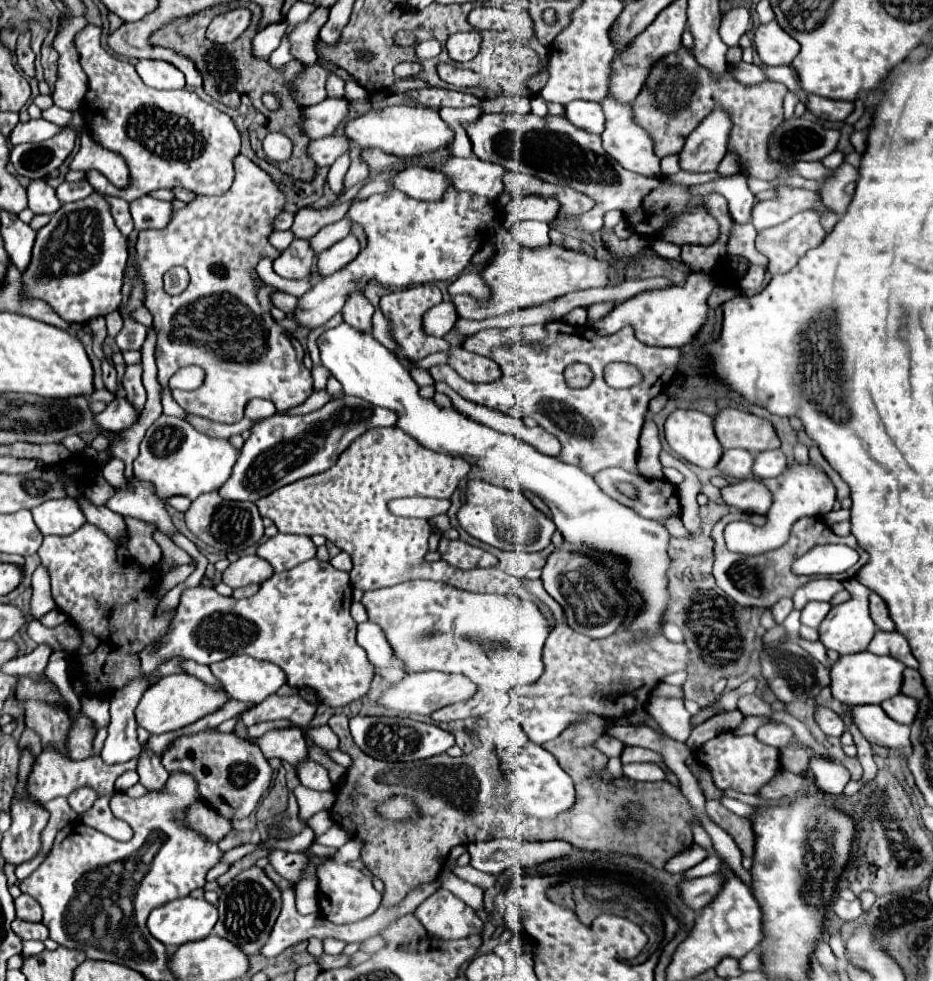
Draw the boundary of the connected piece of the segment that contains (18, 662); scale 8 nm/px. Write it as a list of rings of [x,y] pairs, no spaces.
[[[42,643],[30,655],[24,655],[24,657],[18,657],[18,659],[4,663],[4,673],[8,673],[8,675],[30,675],[34,679],[42,679],[44,667],[46,667],[50,655],[52,655],[52,647]]]

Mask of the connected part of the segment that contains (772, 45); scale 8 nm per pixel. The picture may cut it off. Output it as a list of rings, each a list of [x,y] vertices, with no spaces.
[[[770,21],[766,25],[760,25],[754,33],[754,45],[756,51],[766,65],[790,65],[792,59],[798,55],[800,45],[796,39],[792,39],[784,29],[780,29],[778,21]]]

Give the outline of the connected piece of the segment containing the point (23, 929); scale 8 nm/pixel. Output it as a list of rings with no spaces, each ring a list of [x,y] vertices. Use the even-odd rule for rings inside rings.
[[[14,919],[12,921],[12,931],[22,939],[40,939],[44,941],[48,937],[48,927],[44,923],[28,923],[28,921],[20,921],[20,919]]]

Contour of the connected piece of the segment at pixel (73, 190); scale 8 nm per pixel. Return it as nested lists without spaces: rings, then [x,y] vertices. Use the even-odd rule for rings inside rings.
[[[82,179],[82,181],[76,181],[76,183],[68,183],[64,181],[58,189],[56,189],[56,195],[62,203],[72,203],[72,201],[80,201],[88,195],[92,195],[94,189],[92,185],[88,183],[88,179]]]

